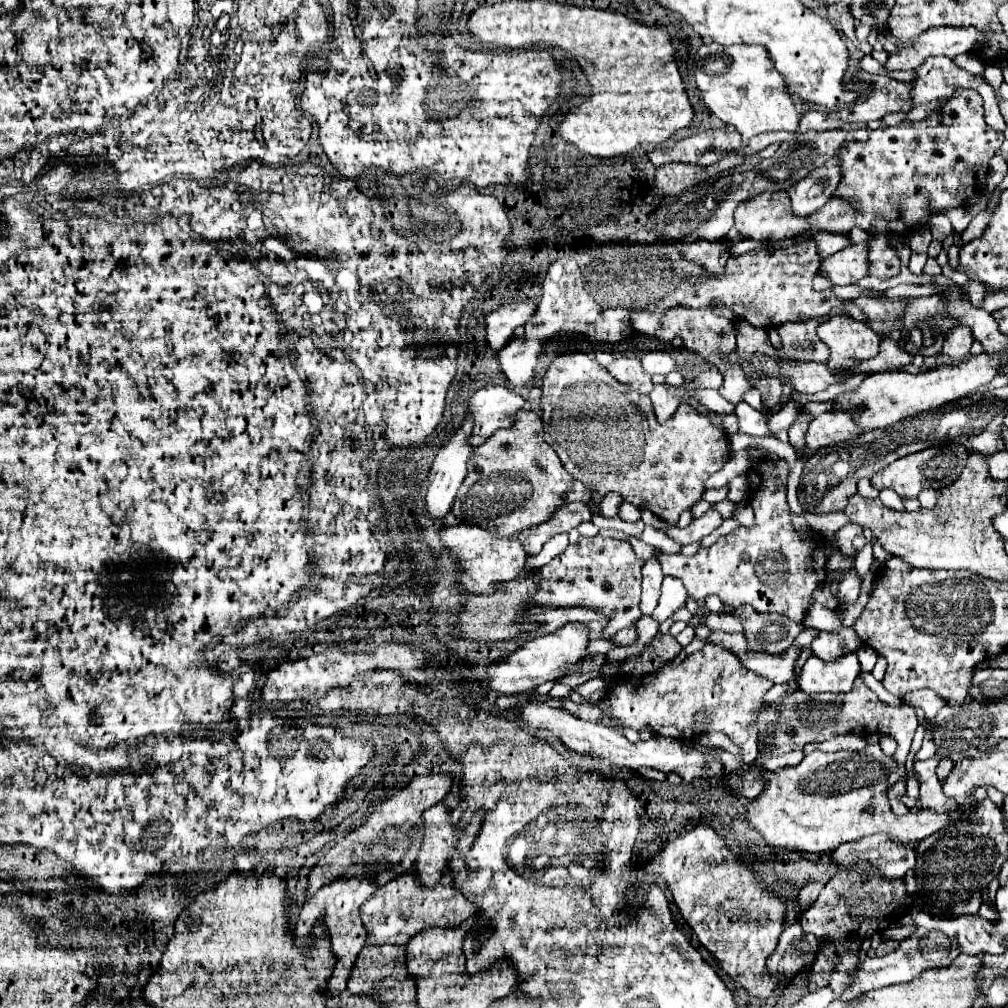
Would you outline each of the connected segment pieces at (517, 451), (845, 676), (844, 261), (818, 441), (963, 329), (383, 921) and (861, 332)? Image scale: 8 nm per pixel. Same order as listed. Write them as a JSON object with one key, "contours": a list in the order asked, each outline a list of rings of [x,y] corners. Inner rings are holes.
{"contours":[[[[520,410],[512,428],[498,430],[486,444],[474,447],[468,476],[456,494],[452,514],[466,524],[482,524],[484,528],[496,528],[502,536],[512,536],[550,519],[567,498],[584,502],[594,510],[592,490],[572,478],[554,448],[544,442],[542,418],[532,410]]],[[[848,654],[836,662],[824,662],[816,656],[810,656],[802,666],[798,688],[808,694],[832,692],[844,694],[852,690],[852,682],[860,674],[860,662],[854,654]]],[[[866,242],[848,246],[840,252],[836,252],[834,256],[826,258],[822,262],[822,272],[824,276],[838,286],[846,286],[846,284],[854,284],[860,278],[868,276],[868,268],[870,268],[870,260],[868,260],[868,252],[866,250]]],[[[844,410],[840,412],[822,412],[816,416],[806,432],[806,450],[798,452],[798,458],[806,458],[808,454],[814,454],[820,448],[852,440],[862,436],[866,430],[854,422],[852,414],[846,414]]],[[[958,326],[946,336],[942,352],[952,356],[954,360],[962,360],[962,358],[966,358],[970,354],[970,346],[972,346],[974,340],[976,338],[974,338],[974,334],[972,334],[972,330],[968,326]]],[[[406,872],[398,878],[394,878],[390,884],[382,886],[380,892],[376,892],[368,902],[364,902],[360,911],[362,911],[362,921],[368,928],[368,944],[406,944],[410,938],[414,938],[414,934],[418,934],[424,928],[452,926],[458,922],[466,922],[478,914],[478,908],[470,900],[466,900],[460,892],[456,892],[454,886],[438,884],[438,886],[434,886],[434,890],[426,890],[426,886],[418,888],[418,880],[414,878],[412,872]]],[[[834,316],[818,326],[820,340],[830,348],[830,370],[848,372],[878,354],[880,336],[858,320]]]]}

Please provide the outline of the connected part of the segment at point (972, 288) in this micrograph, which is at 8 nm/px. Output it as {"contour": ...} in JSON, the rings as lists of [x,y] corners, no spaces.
{"contour":[[[972,281],[968,287],[968,293],[970,296],[970,301],[973,306],[977,308],[982,307],[982,303],[984,302],[984,296],[986,291],[985,285],[980,282]]]}

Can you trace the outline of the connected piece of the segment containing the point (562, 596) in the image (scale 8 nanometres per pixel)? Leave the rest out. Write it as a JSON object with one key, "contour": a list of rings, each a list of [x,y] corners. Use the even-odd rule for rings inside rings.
{"contour":[[[584,538],[576,546],[568,546],[560,556],[550,560],[540,568],[534,578],[540,584],[540,590],[530,596],[538,606],[590,606],[602,610],[610,620],[604,632],[604,638],[612,638],[620,628],[626,628],[640,620],[640,582],[642,582],[642,560],[636,558],[630,542],[614,538]]]}

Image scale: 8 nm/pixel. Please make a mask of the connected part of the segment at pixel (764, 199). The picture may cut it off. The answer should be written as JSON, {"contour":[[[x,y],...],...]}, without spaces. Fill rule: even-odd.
{"contour":[[[774,190],[774,192],[762,192],[756,198],[750,198],[746,202],[742,202],[736,208],[736,228],[746,234],[752,240],[760,240],[760,242],[780,242],[786,238],[794,238],[798,234],[812,234],[812,226],[808,222],[808,218],[800,218],[794,216],[794,212],[790,210],[790,196],[786,190]]]}

